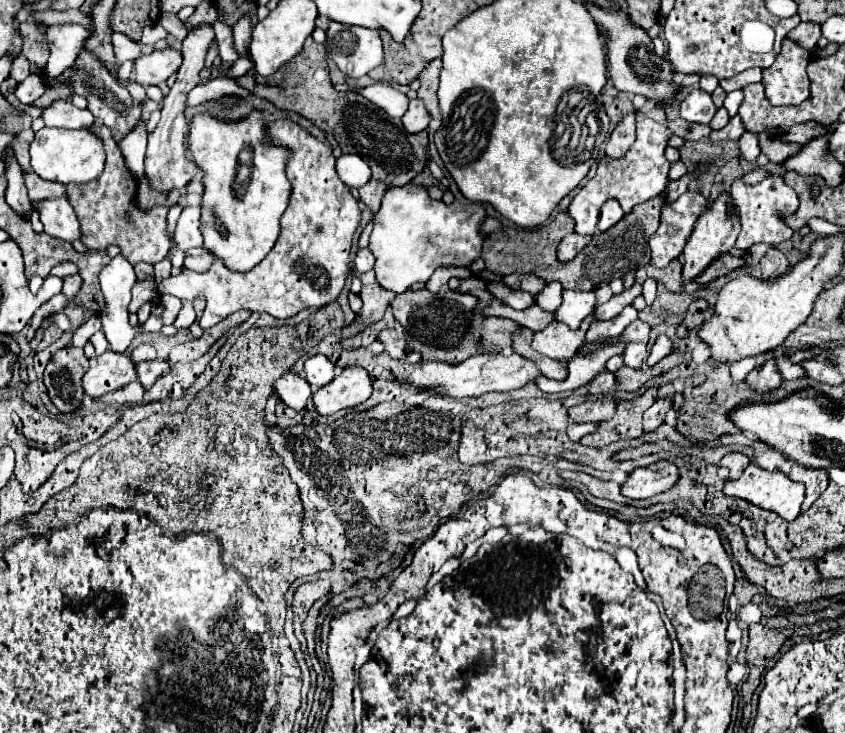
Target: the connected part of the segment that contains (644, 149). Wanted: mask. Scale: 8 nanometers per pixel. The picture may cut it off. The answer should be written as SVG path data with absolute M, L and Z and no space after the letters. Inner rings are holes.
M646 118L643 121L637 119L637 141L627 151L623 159L611 159L603 157L597 165L597 173L593 179L589 179L581 191L575 195L575 199L569 205L571 217L575 219L575 231L581 235L593 235L599 221L599 209L601 205L615 197L619 199L625 213L629 213L635 205L649 201L651 197L659 195L667 187L667 173L669 173L669 161L665 159L663 151L667 147L667 141L672 131L652 119Z

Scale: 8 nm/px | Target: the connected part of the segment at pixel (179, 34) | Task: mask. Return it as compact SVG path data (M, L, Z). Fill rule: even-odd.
M161 13L159 23L167 29L167 33L175 35L177 39L185 39L187 33L189 33L189 31L183 27L183 23L177 19L177 15L173 15L173 13Z

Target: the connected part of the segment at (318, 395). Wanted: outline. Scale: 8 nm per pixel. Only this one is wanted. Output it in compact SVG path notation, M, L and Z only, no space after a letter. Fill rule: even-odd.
M345 367L331 383L313 393L313 403L321 415L331 415L367 401L371 391L371 377L363 367Z

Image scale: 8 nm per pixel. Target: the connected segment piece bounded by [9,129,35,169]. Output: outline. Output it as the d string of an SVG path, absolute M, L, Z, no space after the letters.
M29 129L29 131L21 131L17 135L17 139L13 143L9 143L9 147L15 147L15 155L17 155L23 169L27 169L27 167L31 169L31 165L29 165L29 145L31 145L33 137L35 137L35 133Z

